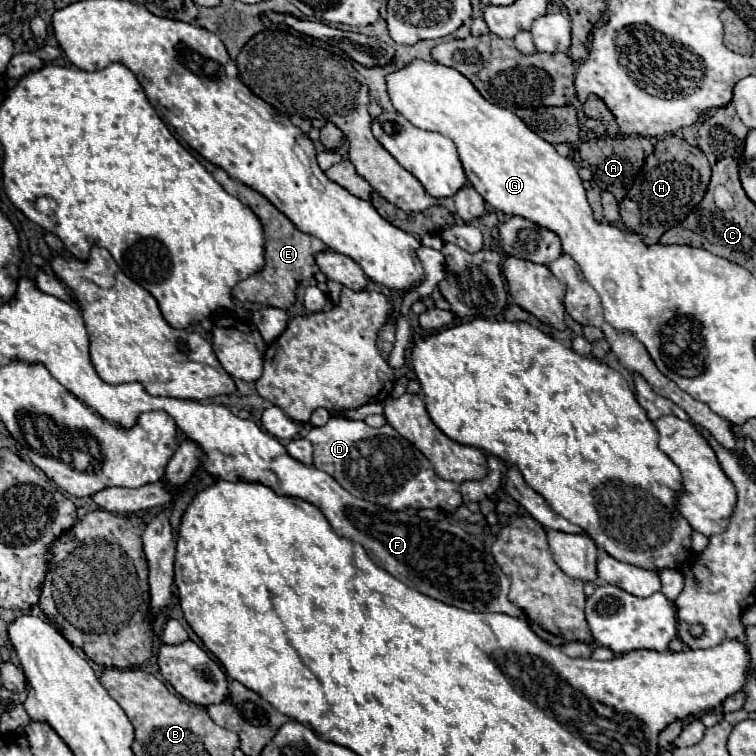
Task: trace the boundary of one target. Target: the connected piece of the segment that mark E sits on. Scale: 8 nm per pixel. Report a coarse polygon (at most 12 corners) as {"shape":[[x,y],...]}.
{"shape":[[212,177],[266,227],[266,265],[232,297],[288,309],[316,273],[314,237],[300,233],[264,195]]}

